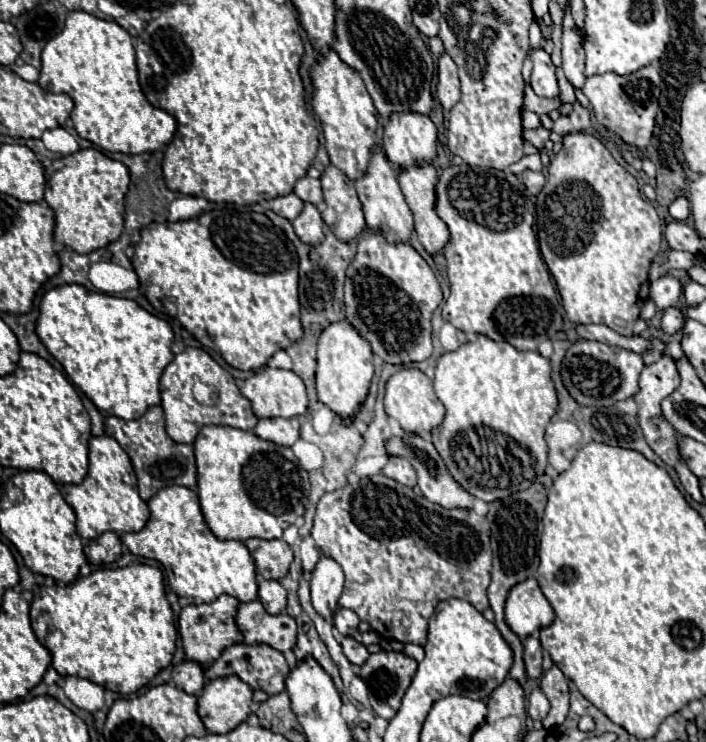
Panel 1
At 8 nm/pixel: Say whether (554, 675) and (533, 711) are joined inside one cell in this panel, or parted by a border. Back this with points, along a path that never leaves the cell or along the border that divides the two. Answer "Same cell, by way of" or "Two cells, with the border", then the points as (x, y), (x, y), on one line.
Two cells, with the border (539, 688), (541, 688), (541, 690), (546, 694), (546, 697), (550, 700), (551, 705), (550, 712), (542, 721)

